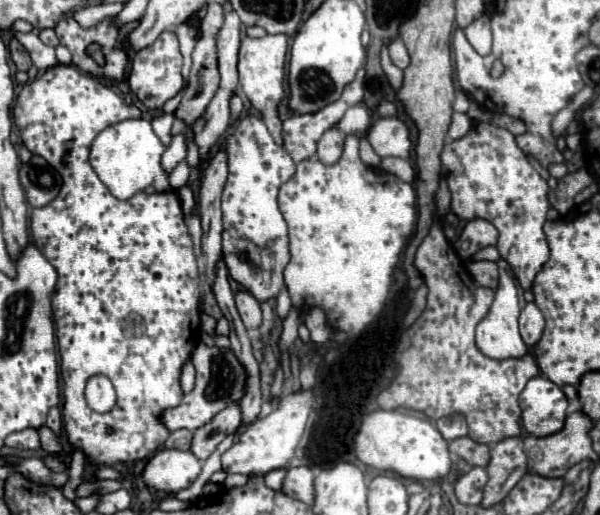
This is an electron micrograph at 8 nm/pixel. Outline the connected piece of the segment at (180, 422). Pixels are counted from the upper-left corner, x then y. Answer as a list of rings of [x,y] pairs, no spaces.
[[[198,345],[192,353],[192,363],[196,367],[196,385],[190,393],[184,395],[182,403],[174,409],[168,409],[164,413],[164,425],[174,431],[174,429],[190,429],[196,431],[202,425],[206,425],[214,415],[218,415],[222,409],[226,409],[230,403],[240,403],[246,391],[246,369],[242,363],[236,359],[232,349],[220,349],[220,347],[206,347]]]

